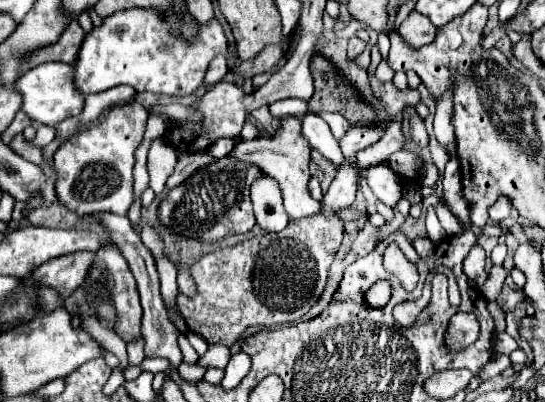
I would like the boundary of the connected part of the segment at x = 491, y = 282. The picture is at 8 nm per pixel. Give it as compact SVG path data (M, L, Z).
M494 265L492 271L490 271L490 275L488 275L488 279L486 279L486 283L484 283L484 287L482 287L482 295L486 299L496 299L498 293L500 293L500 287L504 283L504 279L506 279L504 267L502 265Z

